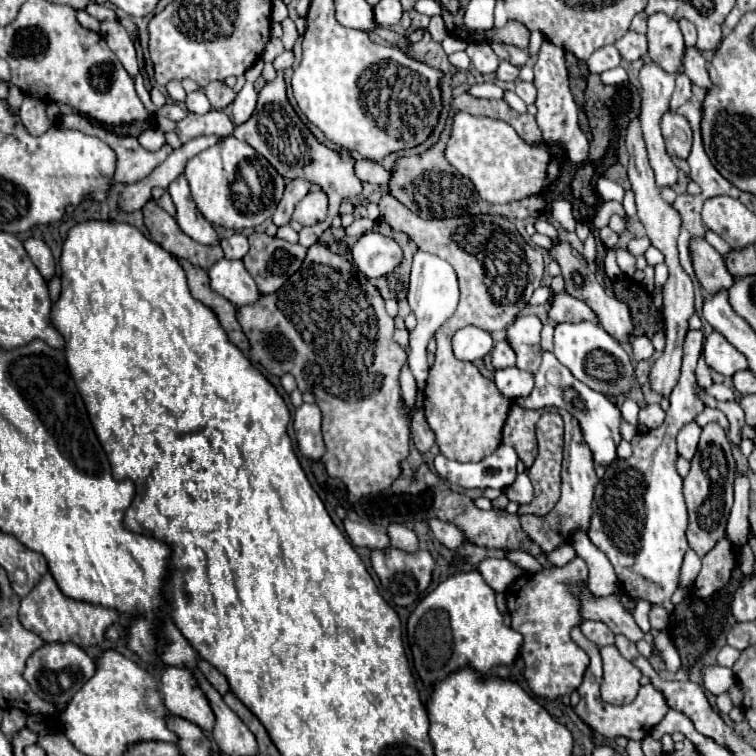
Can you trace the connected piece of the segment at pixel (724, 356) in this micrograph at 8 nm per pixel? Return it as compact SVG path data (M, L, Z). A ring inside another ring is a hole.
M712 332L704 340L704 354L708 366L722 376L734 376L736 372L748 368L748 358L730 342L726 342L726 338L722 338L718 332Z

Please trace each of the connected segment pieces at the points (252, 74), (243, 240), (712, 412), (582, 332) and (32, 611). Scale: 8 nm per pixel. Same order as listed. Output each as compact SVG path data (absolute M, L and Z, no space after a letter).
M256 64L252 66L248 72L246 72L246 84L244 88L238 92L236 100L232 102L232 122L234 124L242 124L250 118L250 114L254 112L256 108L256 90L254 90L254 80L260 76L262 72L262 64Z
M236 232L236 234L232 234L230 238L224 238L224 240L220 242L220 246L222 246L226 258L230 258L230 260L236 260L236 258L238 258L238 260L240 260L240 258L244 258L246 252L248 252L248 238L246 238L244 234Z
M706 408L700 416L696 416L696 424L698 424L698 426L706 426L706 424L710 424L710 422L716 422L716 424L720 424L724 430L728 430L728 418L726 418L720 410L716 410L716 408Z
M578 322L578 324L556 324L556 330L554 330L554 354L556 358L574 374L574 378L578 378L580 382L584 382L586 386L590 386L592 390L596 392L602 392L602 394L614 394L618 396L620 392L616 390L616 382L604 382L604 380L598 380L594 376L590 376L586 372L586 358L592 350L604 350L606 354L614 356L616 360L620 360L620 364L632 364L630 362L630 356L626 354L626 350L620 346L618 340L614 340L602 326L598 324L592 324L592 322Z
M48 572L42 576L42 580L32 588L32 592L22 598L20 602L20 624L38 634L44 642L74 642L78 646L94 646L98 642L102 642L104 638L104 630L118 620L118 612L98 606L98 604L90 604L90 602L80 602L80 600L72 600L66 594L62 594L62 590L58 588L54 576Z

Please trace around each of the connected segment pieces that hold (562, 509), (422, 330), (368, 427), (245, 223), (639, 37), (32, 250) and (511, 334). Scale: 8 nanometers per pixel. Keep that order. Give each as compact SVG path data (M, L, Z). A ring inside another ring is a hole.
M556 410L556 412L562 416L564 421L564 451L561 470L562 496L560 496L560 502L546 516L532 516L532 514L520 516L520 524L522 524L524 532L536 544L540 544L540 548L544 552L552 552L552 550L564 546L566 542L572 540L574 532L578 532L578 530L588 532L590 518L592 518L594 488L599 481L595 469L593 469L592 453L583 438L578 420L574 416L570 416L566 410Z
M418 250L414 254L414 262L412 262L412 274L410 274L410 288L408 288L408 302L412 312L418 318L418 326L414 328L414 332L410 332L410 354L408 354L408 366L418 382L418 390L422 392L426 386L426 378L428 378L428 360L426 360L426 346L428 340L434 336L434 332L454 314L454 310L458 308L458 300L460 300L460 288L458 288L458 278L454 274L454 268L428 252Z
M342 228L326 230L320 240L308 248L302 268L288 278L288 282L274 294L260 296L252 306L238 310L238 322L250 340L250 356L260 362L270 374L292 374L302 388L304 380L310 380L316 404L322 410L322 434L326 442L326 454L322 462L328 476L340 478L348 488L350 502L362 496L382 492L398 478L400 462L408 456L410 430L408 418L404 418L400 406L398 374L406 362L406 352L392 340L394 318L384 308L384 298L368 282L364 274L358 274L356 266L346 258L328 250L328 244L344 238Z
M228 136L218 144L202 150L194 158L190 158L190 162L186 162L184 176L188 178L192 198L198 210L204 214L204 218L212 224L234 230L252 228L270 218L284 192L284 178L276 172L276 168L264 156L258 156L258 152L252 146L248 146L242 140L236 140L234 136ZM246 164L248 168L252 166L254 176L246 176L246 172L242 170L246 168Z
M636 32L624 34L614 46L622 54L622 58L628 60L628 62L636 62L640 58L646 58L646 54L648 54L646 36L644 34L636 34Z
M28 238L24 242L24 248L26 248L28 256L32 258L32 262L36 264L36 268L40 270L40 274L44 276L44 280L50 280L50 276L54 274L54 258L52 258L50 248L44 244L44 240Z
M520 316L508 328L506 338L518 356L516 366L520 370L528 370L532 374L538 372L538 366L542 362L540 330L542 330L542 322L536 316Z

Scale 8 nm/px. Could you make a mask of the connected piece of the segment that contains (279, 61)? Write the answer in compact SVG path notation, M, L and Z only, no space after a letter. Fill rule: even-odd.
M282 52L282 54L274 60L274 68L276 68L278 72L284 72L284 70L292 68L292 64L294 64L294 54L292 54L292 52Z

